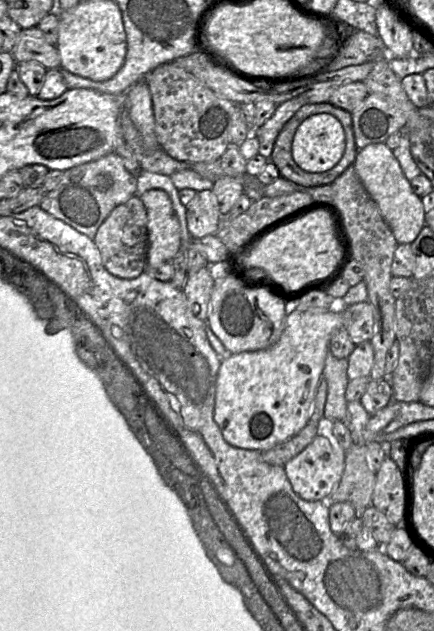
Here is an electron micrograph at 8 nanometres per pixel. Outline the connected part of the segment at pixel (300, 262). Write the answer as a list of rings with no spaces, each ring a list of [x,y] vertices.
[[[311,212],[262,239],[240,261],[246,272],[264,274],[288,290],[301,291],[331,277],[339,268],[343,254],[328,212]]]

